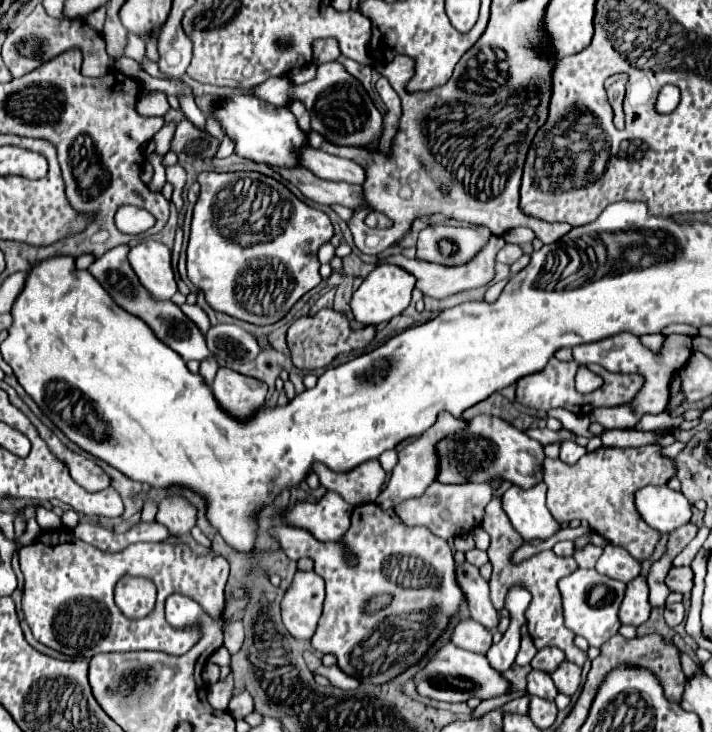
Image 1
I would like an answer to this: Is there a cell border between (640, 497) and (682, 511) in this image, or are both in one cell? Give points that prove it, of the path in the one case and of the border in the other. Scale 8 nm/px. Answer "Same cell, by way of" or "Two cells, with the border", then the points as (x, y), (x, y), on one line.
Same cell, by way of (674, 509)

